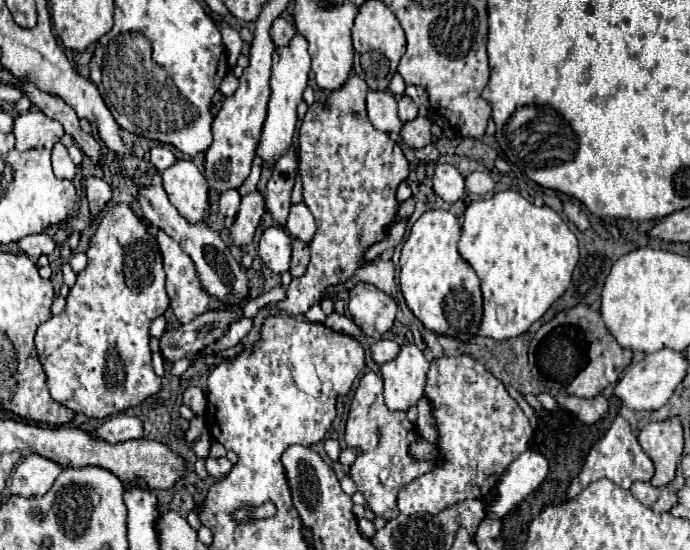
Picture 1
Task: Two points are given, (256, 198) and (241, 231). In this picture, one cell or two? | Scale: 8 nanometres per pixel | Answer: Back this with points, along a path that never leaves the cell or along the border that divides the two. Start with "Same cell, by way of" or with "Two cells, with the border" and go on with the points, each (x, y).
Same cell, by way of (244, 213)

